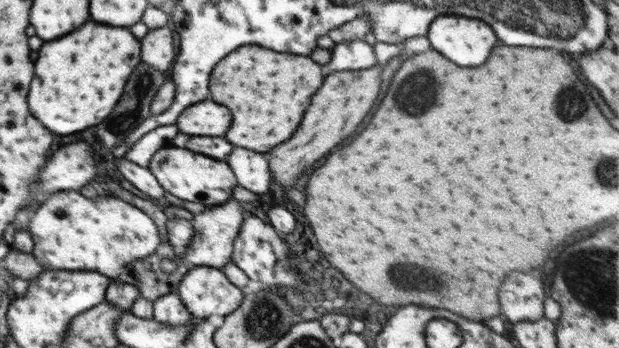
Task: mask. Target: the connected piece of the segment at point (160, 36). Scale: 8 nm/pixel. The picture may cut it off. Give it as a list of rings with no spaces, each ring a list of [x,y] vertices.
[[[172,25],[149,29],[140,40],[140,60],[155,71],[168,73],[177,55],[176,34]]]

